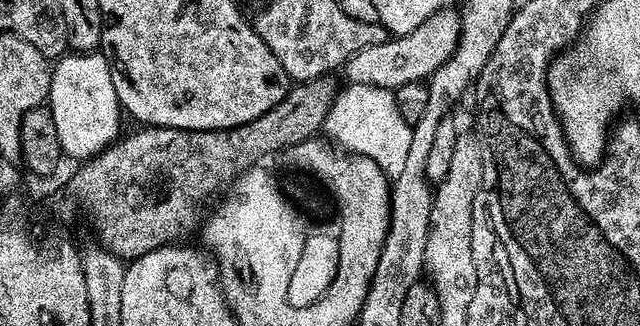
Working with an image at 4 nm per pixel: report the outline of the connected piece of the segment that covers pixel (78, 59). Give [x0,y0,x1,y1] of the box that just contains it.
[48,51,124,162]

